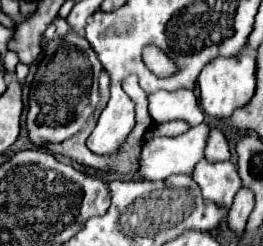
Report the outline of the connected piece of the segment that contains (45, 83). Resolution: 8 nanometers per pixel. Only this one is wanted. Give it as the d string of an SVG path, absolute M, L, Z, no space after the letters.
M70 30L62 38L48 40L44 46L44 56L40 58L38 70L30 84L30 94L28 94L26 130L28 130L30 142L34 146L54 146L50 148L50 152L70 156L74 162L84 164L84 166L128 174L134 162L138 160L138 154L142 148L140 144L142 134L152 126L152 118L146 108L148 106L146 92L140 90L138 104L136 104L136 126L132 134L126 138L126 142L122 144L122 152L98 156L88 150L86 138L94 128L94 118L102 102L106 106L108 98L110 98L110 76L106 74L106 70L102 70L102 64L98 62L98 56L94 54L94 50L90 50L90 44L86 42L86 38Z

